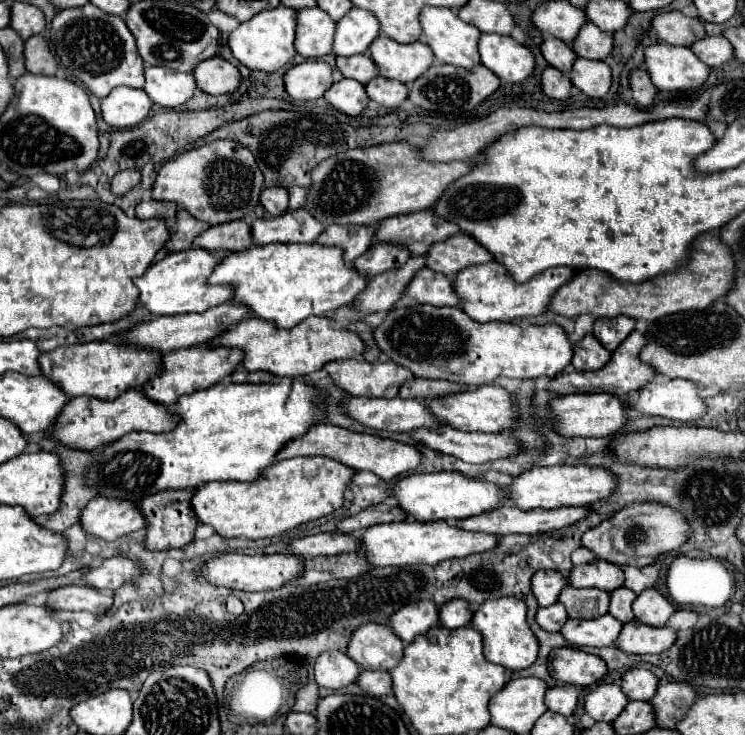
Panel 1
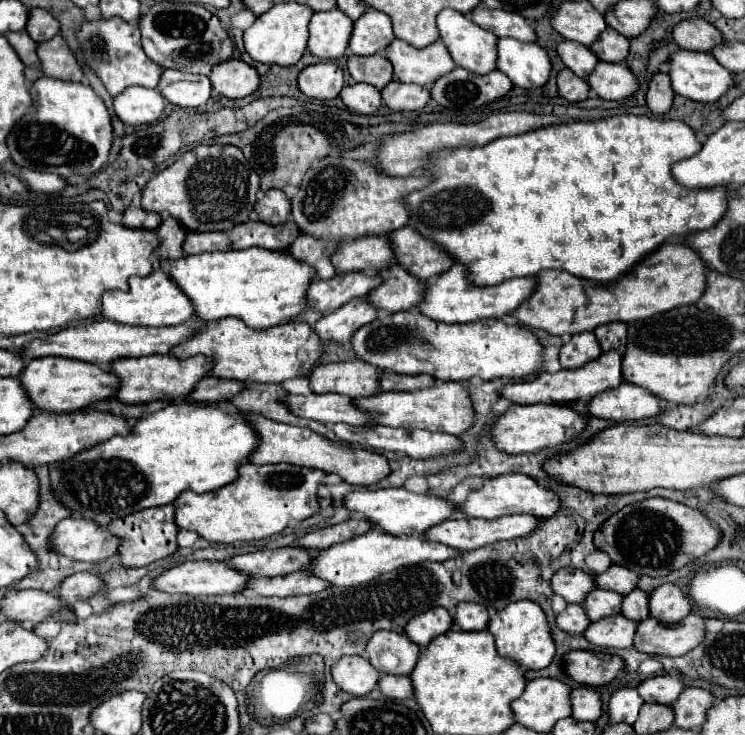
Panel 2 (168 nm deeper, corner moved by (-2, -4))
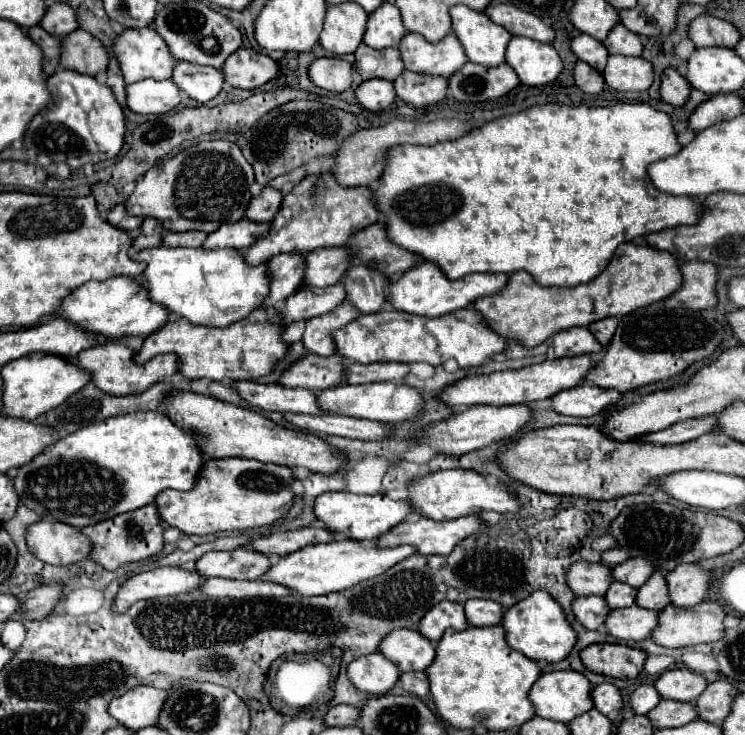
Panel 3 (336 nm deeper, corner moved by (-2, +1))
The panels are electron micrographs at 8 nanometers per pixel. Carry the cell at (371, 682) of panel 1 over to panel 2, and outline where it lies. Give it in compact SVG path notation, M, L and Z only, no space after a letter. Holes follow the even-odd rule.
M383 675L379 681L381 693L385 693L391 699L409 699L413 697L413 685L409 677L399 677L399 675Z

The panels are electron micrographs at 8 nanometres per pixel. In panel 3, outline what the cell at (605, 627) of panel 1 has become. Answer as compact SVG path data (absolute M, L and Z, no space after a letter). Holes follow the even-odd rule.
M639 606L611 610L607 616L605 628L617 640L645 640L651 636L651 630L657 626L657 612L645 610Z

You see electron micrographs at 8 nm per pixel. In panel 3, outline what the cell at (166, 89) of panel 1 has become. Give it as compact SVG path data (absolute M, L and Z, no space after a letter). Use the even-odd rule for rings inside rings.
M177 62L173 68L171 80L185 92L189 98L205 104L221 92L223 72L211 66L199 66L189 62Z

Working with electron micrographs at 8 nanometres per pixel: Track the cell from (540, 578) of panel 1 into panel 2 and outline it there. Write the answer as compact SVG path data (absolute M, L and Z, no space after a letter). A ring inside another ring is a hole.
M559 569L555 579L551 579L551 587L557 595L565 597L567 603L583 603L585 597L595 589L595 577L581 569Z

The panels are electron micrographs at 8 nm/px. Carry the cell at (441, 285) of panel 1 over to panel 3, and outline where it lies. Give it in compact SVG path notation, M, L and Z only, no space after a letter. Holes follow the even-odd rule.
M353 264L345 278L345 292L347 292L347 300L359 308L361 314L369 314L369 312L379 312L385 308L387 304L387 276L383 274L375 274L375 270L371 270L371 266L363 266L363 264Z

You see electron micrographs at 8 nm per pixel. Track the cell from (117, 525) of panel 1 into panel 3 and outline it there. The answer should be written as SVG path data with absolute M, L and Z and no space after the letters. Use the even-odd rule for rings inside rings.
M39 520L27 528L29 550L47 564L69 566L89 558L91 542L83 538L83 532L63 522Z

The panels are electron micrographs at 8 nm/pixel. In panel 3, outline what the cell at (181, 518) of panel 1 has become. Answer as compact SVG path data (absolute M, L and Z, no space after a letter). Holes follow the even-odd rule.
M147 504L139 510L97 522L95 526L85 526L81 532L93 544L91 558L95 562L99 562L105 570L117 570L119 566L127 564L127 562L147 560L163 550L163 520L159 518L155 504Z

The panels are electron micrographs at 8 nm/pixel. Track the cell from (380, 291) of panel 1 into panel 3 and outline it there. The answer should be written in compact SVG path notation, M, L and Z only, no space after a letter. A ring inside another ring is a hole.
M345 300L335 310L307 320L307 328L305 328L305 334L303 334L305 348L313 354L319 354L319 356L329 356L329 354L323 354L323 352L333 352L335 354L335 340L331 338L331 334L339 326L355 320L357 316L359 316L359 310L355 310L355 306L351 306Z

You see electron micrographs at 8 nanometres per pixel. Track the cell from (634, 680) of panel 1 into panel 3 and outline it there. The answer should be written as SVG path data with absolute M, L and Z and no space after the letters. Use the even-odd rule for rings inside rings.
M673 668L673 670L663 672L655 680L653 686L655 686L655 690L659 690L661 698L691 702L693 698L697 698L705 690L707 682L697 672L691 672L687 668Z

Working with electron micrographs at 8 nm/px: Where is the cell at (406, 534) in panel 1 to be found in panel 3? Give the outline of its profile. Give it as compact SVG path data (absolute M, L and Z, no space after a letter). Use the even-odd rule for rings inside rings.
M351 538L333 540L327 544L307 546L289 556L283 556L279 562L275 562L271 566L271 570L261 580L279 582L303 596L321 596L321 594L329 594L329 592L337 592L337 590L347 590L363 580L379 576L387 568L413 556L415 552L417 550L413 546L383 548L383 546L377 546L375 540L371 540L371 542L359 542L359 540L351 540Z

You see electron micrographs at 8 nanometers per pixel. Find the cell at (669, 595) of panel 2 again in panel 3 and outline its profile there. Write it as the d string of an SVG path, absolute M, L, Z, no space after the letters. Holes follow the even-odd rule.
M679 564L665 578L671 604L679 608L691 608L699 604L709 588L709 574L697 564Z

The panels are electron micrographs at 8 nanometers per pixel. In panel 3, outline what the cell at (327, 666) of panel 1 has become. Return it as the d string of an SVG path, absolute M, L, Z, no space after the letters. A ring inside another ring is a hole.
M381 652L355 658L347 666L347 678L351 680L351 684L357 690L373 696L385 694L399 680L399 674L399 668L389 662Z

